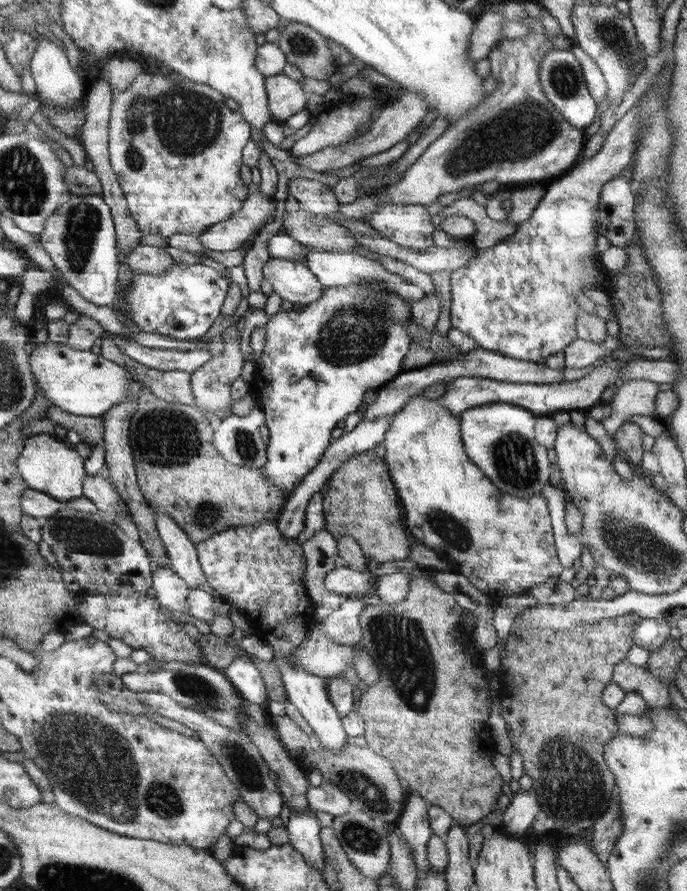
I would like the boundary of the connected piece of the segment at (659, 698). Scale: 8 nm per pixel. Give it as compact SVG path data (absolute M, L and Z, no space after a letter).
M628 660L616 666L613 682L625 692L640 694L651 707L668 707L668 684L654 676L645 666L633 665Z

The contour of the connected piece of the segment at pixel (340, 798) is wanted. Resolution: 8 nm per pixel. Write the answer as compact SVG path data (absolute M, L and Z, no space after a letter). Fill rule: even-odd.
M323 780L319 786L309 786L305 792L310 809L326 812L334 818L348 814L353 808L351 798L334 783Z

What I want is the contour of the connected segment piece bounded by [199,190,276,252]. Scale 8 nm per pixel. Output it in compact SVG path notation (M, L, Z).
M254 191L245 198L240 210L228 220L209 226L200 234L199 240L208 250L238 250L252 234L260 232L275 210L274 197Z

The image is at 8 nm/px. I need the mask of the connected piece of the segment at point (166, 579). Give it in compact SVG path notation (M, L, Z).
M158 566L154 569L154 590L157 592L157 601L163 608L188 615L187 596L189 586L170 567Z

